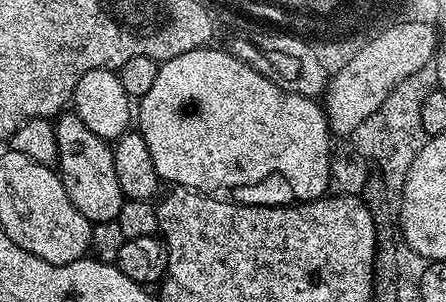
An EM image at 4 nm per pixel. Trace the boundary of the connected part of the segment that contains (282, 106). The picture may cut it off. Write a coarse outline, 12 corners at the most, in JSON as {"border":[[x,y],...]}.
{"border":[[224,47],[164,61],[135,124],[166,185],[329,191],[331,129]]}

